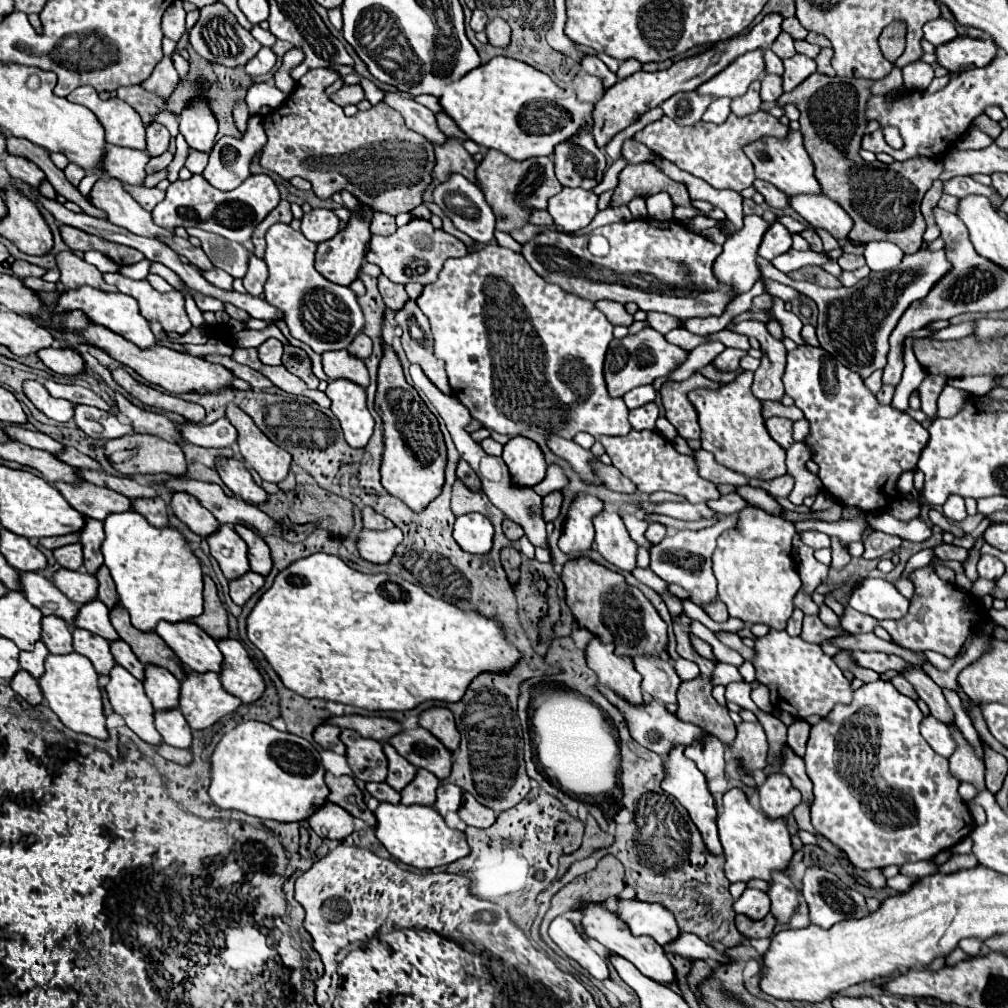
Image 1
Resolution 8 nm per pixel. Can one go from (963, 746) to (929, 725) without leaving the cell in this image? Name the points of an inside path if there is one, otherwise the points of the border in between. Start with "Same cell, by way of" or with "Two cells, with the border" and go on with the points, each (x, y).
Two cells, with the border (946, 724), (951, 732), (953, 741), (956, 743), (955, 752), (948, 758)

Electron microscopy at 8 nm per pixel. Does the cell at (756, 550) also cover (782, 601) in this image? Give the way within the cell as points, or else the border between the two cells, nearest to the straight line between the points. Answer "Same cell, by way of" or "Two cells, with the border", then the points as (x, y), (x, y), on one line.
Same cell, by way of (754, 581)

